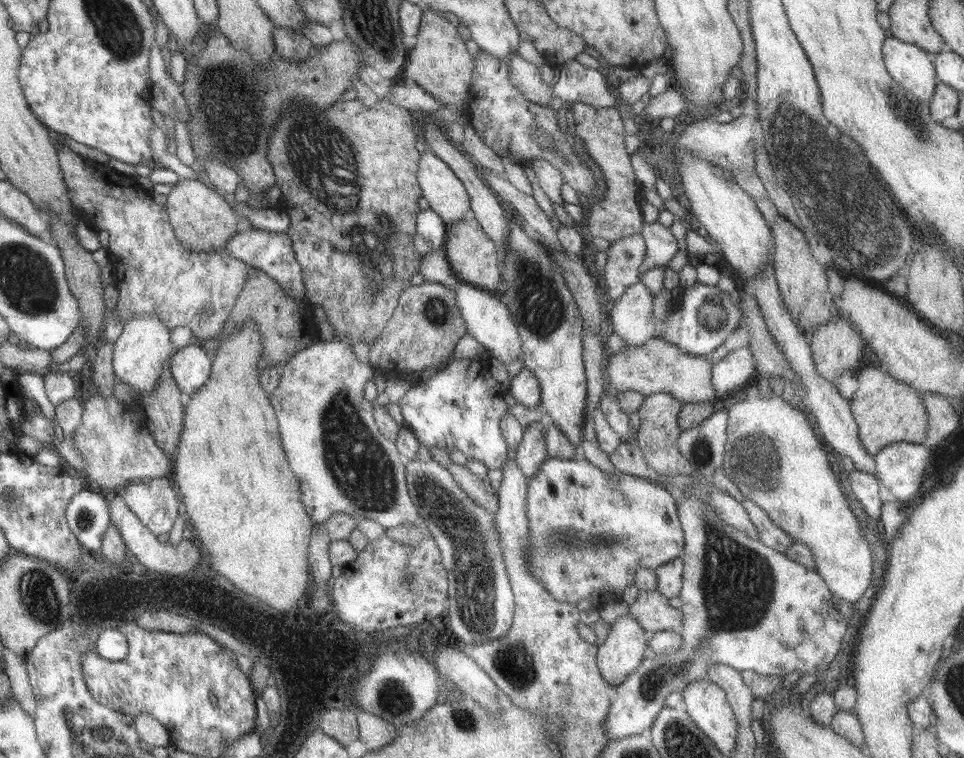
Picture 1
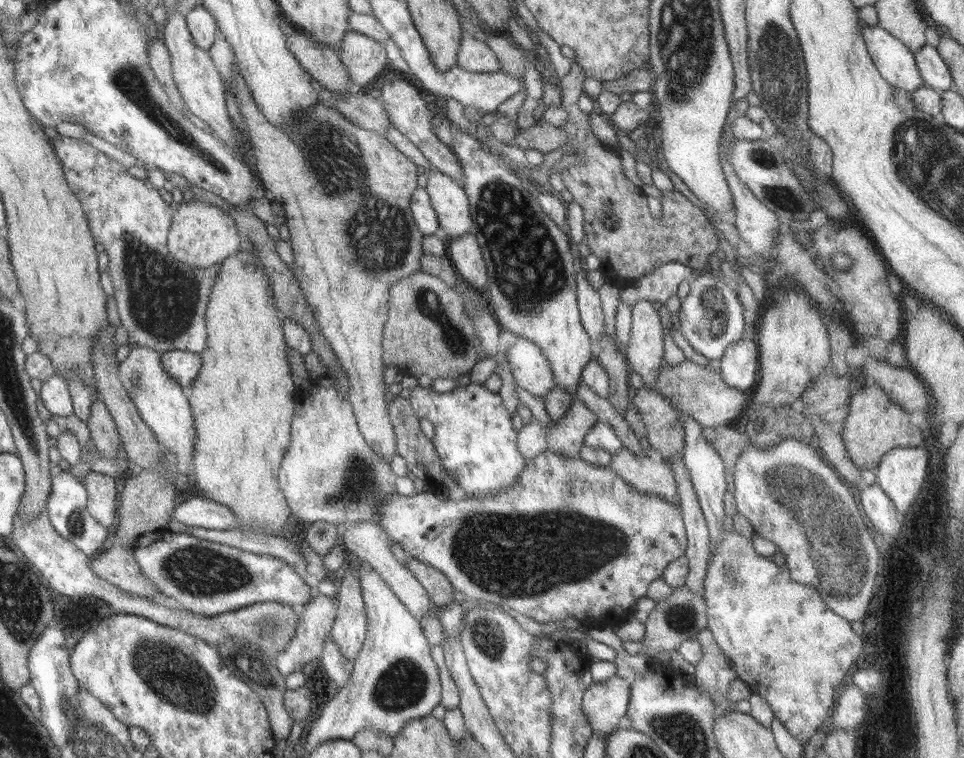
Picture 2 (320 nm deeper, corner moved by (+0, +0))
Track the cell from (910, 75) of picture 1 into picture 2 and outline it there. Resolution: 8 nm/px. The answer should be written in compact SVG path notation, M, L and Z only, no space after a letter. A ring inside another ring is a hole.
M878 25L861 28L868 54L888 84L912 92L924 86L913 51Z

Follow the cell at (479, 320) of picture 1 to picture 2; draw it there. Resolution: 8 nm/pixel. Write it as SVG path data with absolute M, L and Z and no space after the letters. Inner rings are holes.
M520 337L506 353L508 359L502 363L508 364L511 368L517 386L538 398L545 398L549 390L557 387L552 367L536 344Z

